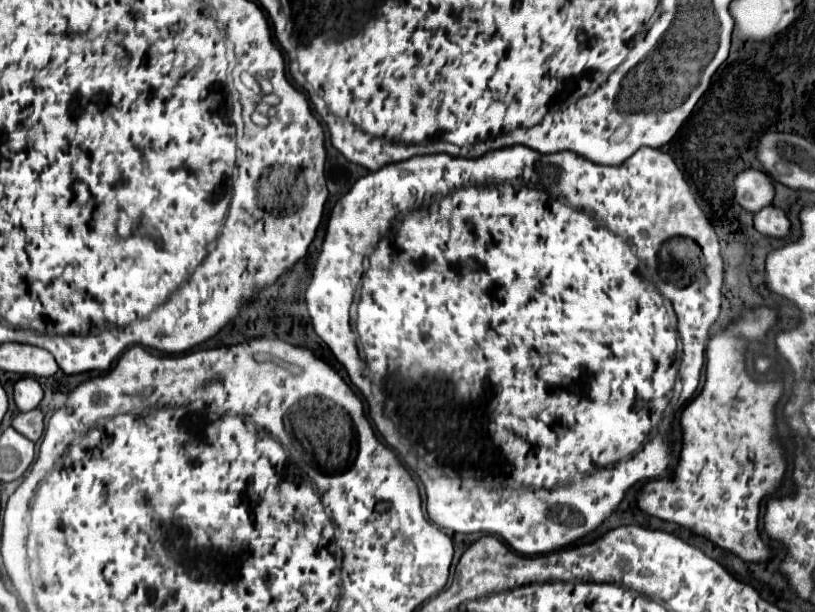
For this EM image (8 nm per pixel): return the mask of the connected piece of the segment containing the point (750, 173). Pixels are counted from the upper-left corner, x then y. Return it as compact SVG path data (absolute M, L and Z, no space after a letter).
M745 170L735 178L735 200L749 212L771 206L775 198L773 180L759 170Z

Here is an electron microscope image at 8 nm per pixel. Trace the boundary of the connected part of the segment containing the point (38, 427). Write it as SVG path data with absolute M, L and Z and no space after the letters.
M35 408L35 410L29 410L29 412L25 412L25 414L17 414L15 420L13 420L13 428L15 428L19 434L27 436L29 440L37 442L37 440L41 438L41 434L43 434L43 428L45 428L43 418L45 418L43 412L41 412L39 408Z

